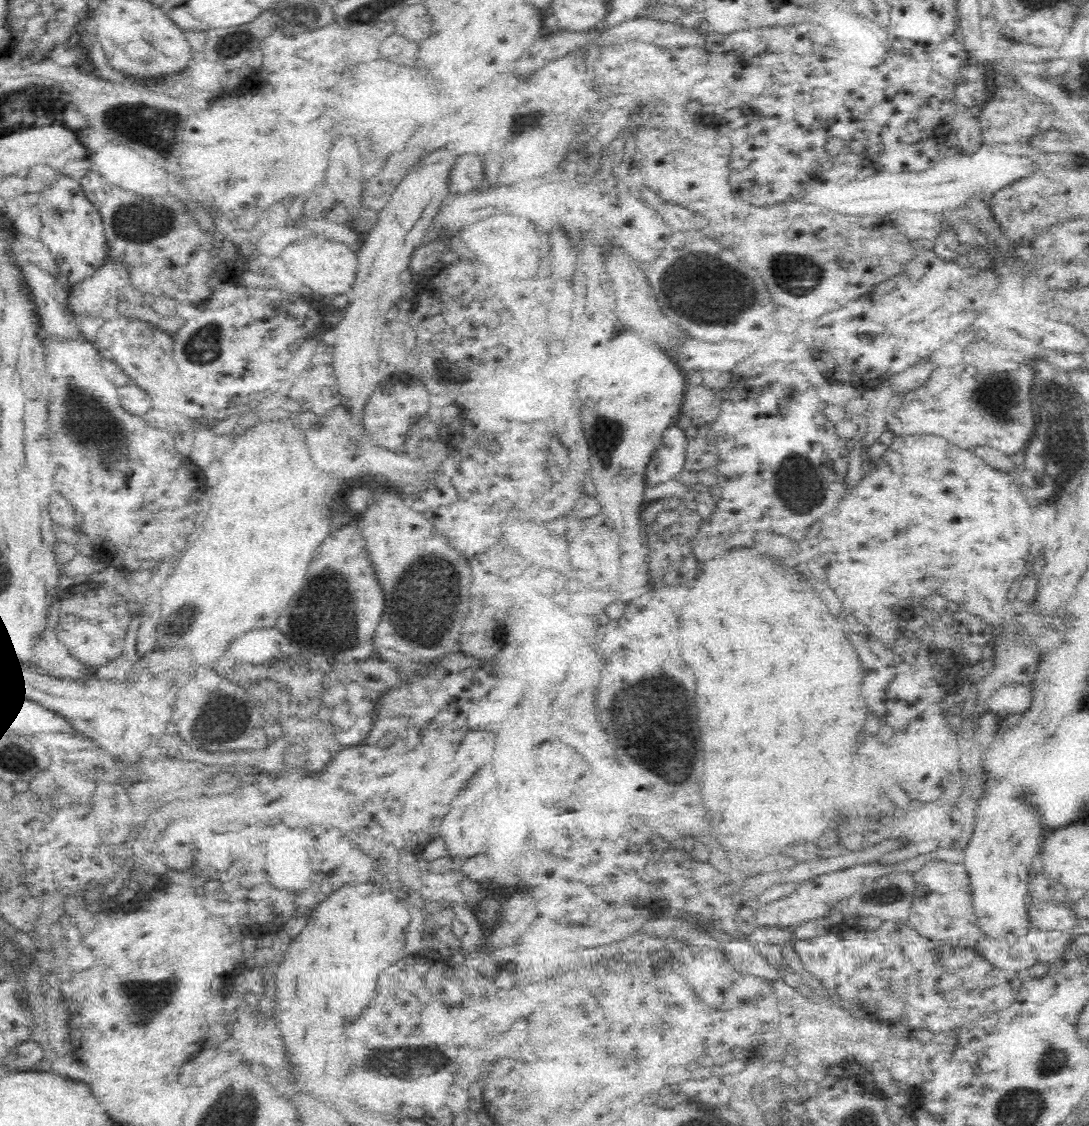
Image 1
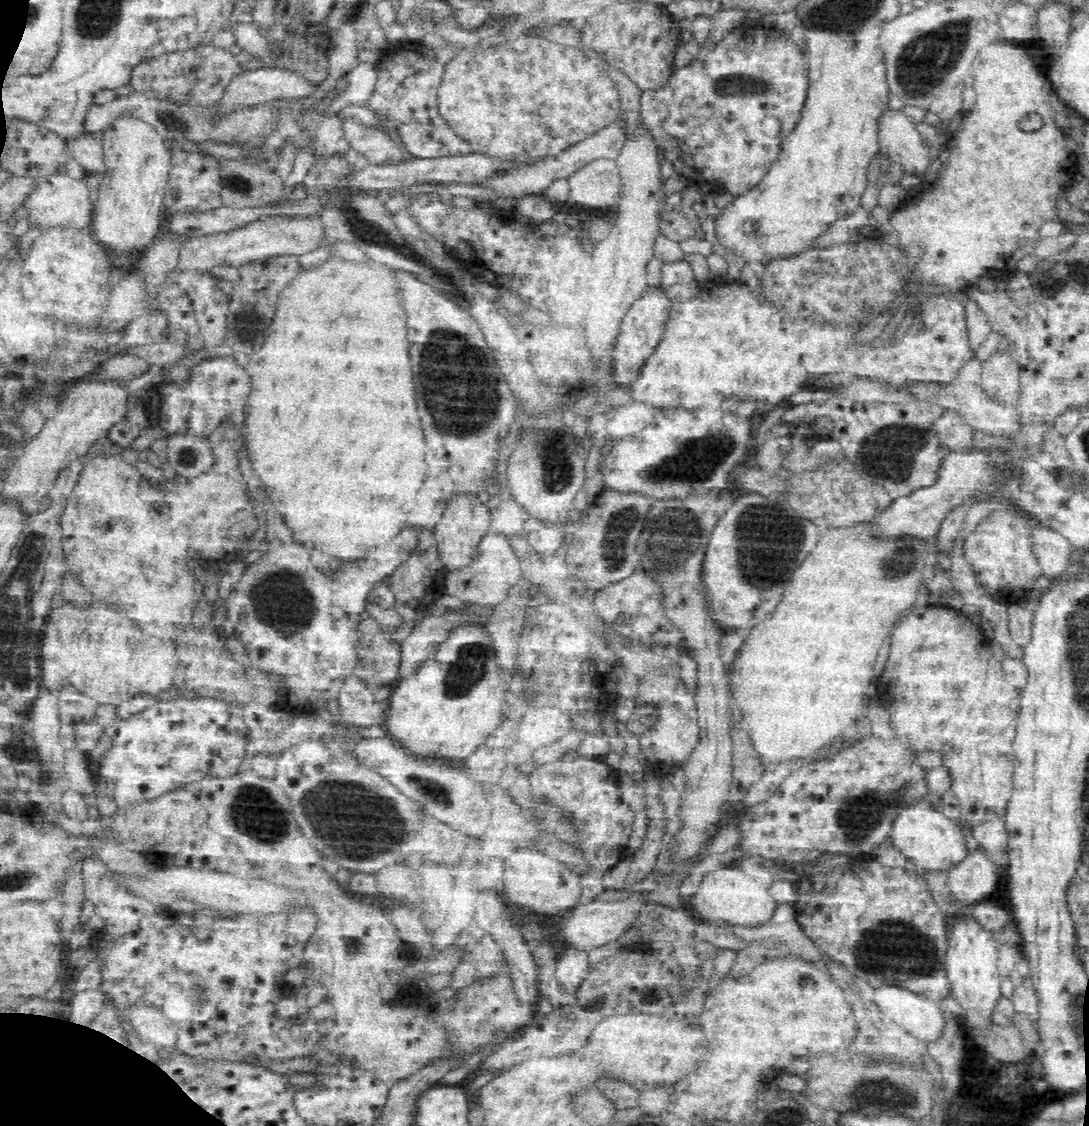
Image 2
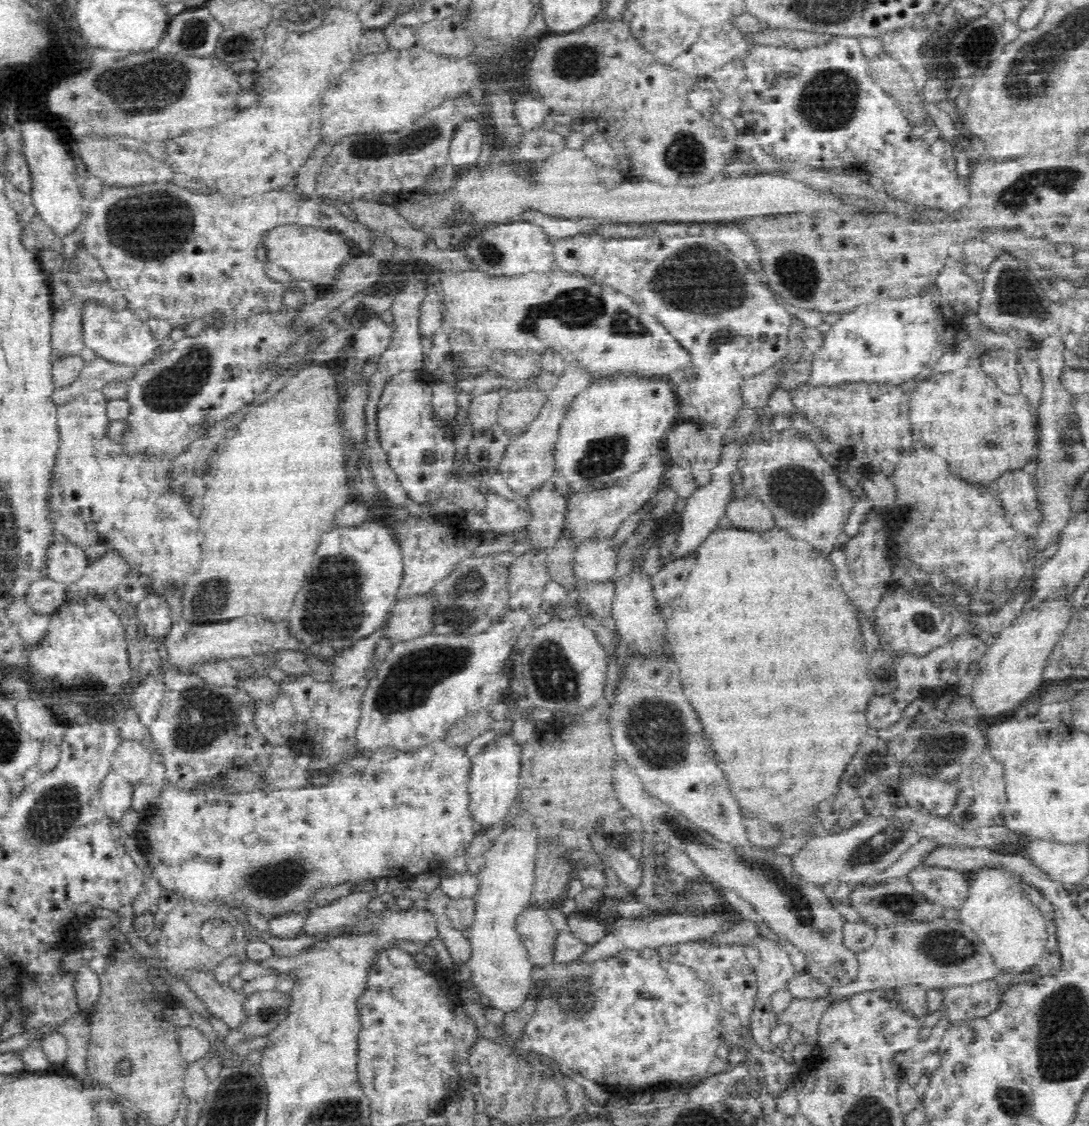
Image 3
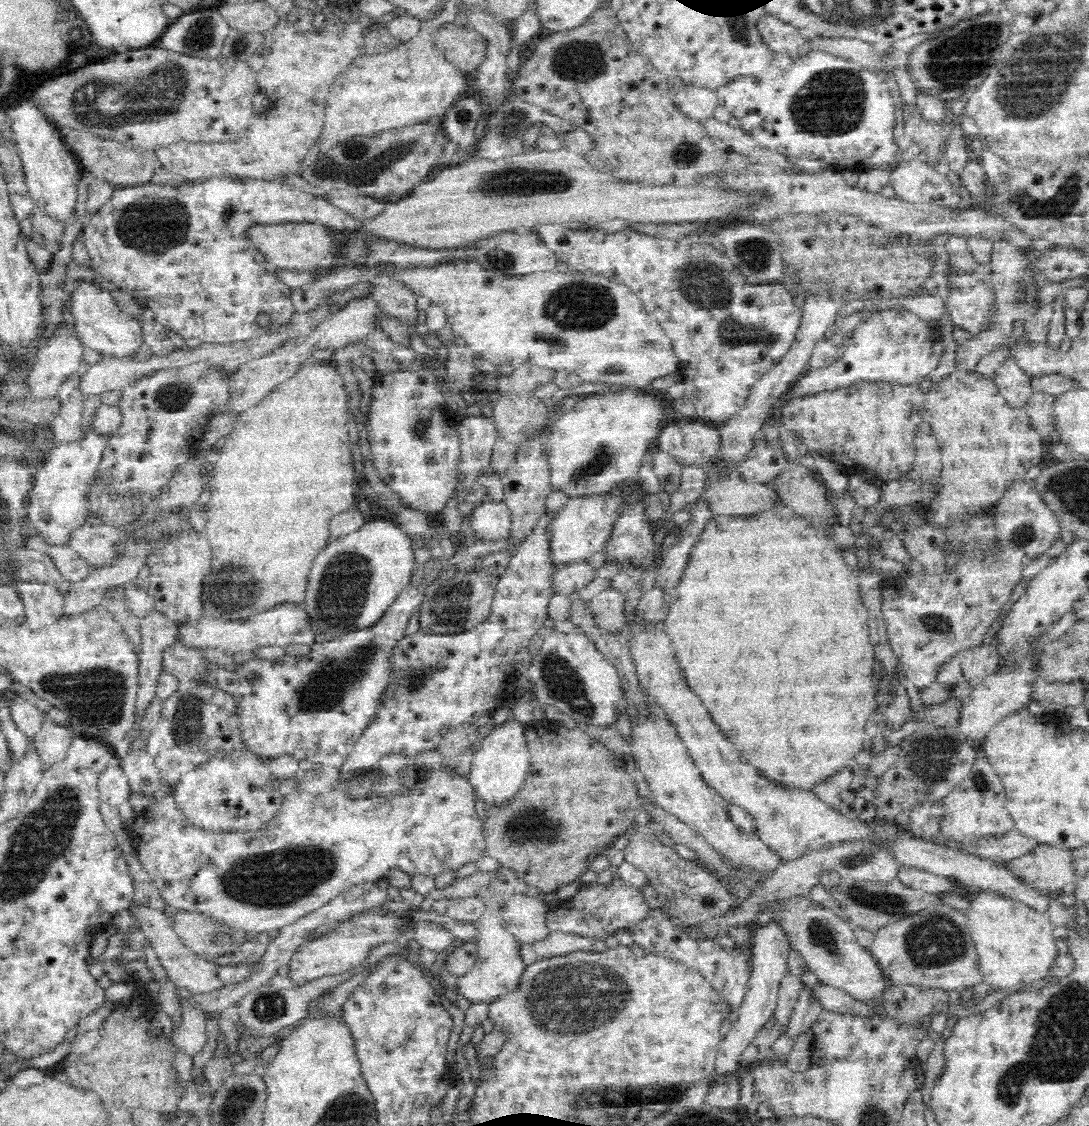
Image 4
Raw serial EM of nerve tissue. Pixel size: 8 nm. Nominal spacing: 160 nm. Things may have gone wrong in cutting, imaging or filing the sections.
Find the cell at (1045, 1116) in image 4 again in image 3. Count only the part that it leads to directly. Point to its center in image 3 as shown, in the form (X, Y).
(1009, 1085)

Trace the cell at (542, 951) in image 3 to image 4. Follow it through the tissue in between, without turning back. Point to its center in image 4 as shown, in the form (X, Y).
(526, 918)

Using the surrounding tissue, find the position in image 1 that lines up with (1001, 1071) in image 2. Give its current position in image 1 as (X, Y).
(25, 120)

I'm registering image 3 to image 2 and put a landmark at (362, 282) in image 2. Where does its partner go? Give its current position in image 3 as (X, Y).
(763, 817)

